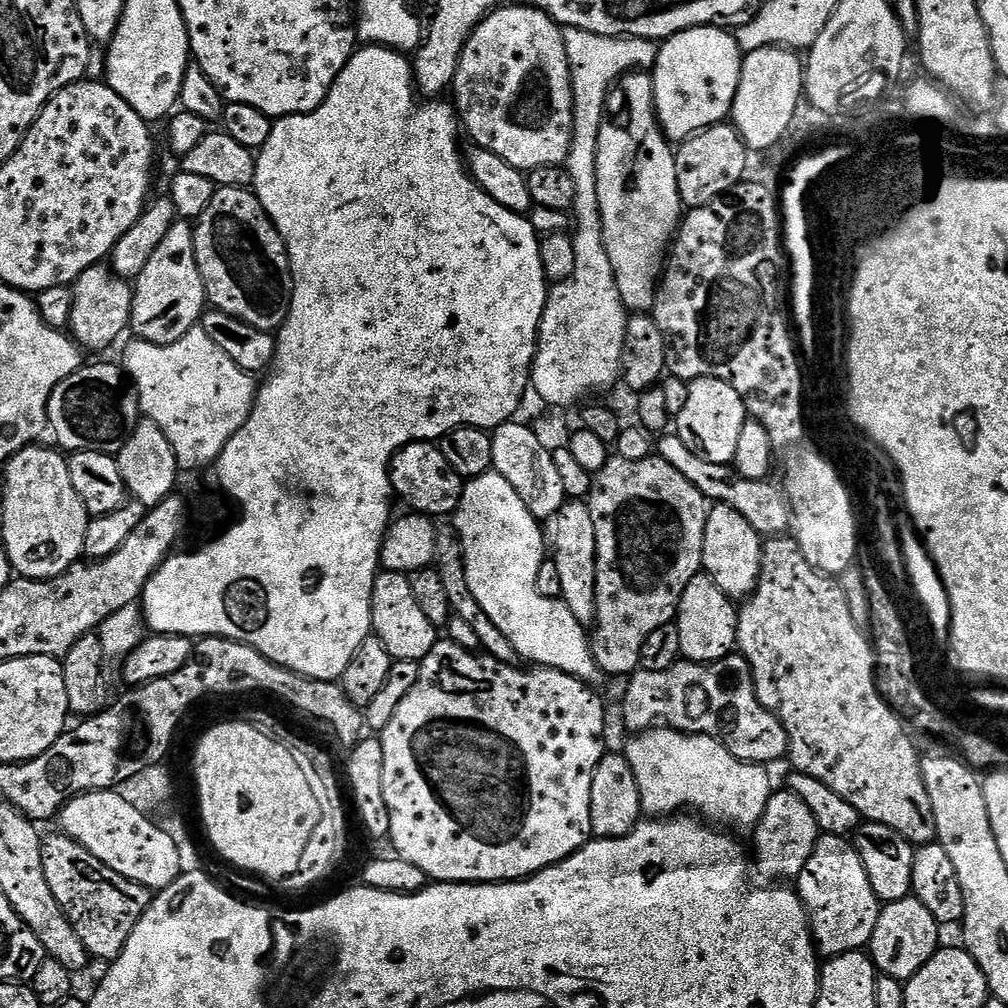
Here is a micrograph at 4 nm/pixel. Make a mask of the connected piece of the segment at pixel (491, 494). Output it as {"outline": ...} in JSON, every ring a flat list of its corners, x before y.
{"outline":[[494,470,471,477,465,483,460,505,456,507,455,520,454,532,460,547,464,549,466,582,470,586,470,594,474,594,474,598,478,598,478,606,490,614,490,622,494,622,494,626,506,634,517,657,521,661,528,660,524,662,532,666,562,670,584,684,599,685,602,673,592,653,585,625,580,624,574,614,570,614,570,606,566,606,563,600,542,598,542,594,538,594,538,570,546,559,546,532,541,521,530,514,530,510,526,510,526,502,518,498,518,490,514,490,514,486,510,486,510,482,506,482,506,478]]}

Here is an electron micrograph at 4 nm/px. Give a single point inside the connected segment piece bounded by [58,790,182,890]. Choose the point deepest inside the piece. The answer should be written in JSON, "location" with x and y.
{"location":[128,841]}

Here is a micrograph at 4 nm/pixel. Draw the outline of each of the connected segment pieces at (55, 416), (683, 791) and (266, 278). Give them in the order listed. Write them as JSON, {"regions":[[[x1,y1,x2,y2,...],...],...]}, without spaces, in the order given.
{"regions":[[[85,363,50,394,48,428,56,435,55,443,68,454,73,452,118,454,134,434,136,425,141,419,140,399,136,387,119,363]],[[653,726,647,732,635,733,631,739,622,748,622,754,630,762,644,812,649,817,667,818,681,810,691,810,697,817,728,830,755,829,774,791,772,780,768,777,769,769,765,765,747,764,734,758,734,754,730,754,730,750,726,750,726,746,713,736,693,736,691,732,678,732,667,726]],[[217,187,214,202,206,206,194,224,194,254,202,274,207,303,263,332,275,333,286,322,292,301,292,267,280,231,266,214,255,191]]]}

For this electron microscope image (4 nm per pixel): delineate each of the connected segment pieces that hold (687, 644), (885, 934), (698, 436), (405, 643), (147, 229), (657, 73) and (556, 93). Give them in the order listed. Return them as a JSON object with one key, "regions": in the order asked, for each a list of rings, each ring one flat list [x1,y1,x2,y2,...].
{"regions":[[[706,574,690,578,682,598,678,602,676,619,680,655,685,661,694,664,713,664,722,658,733,655,738,645,738,622,740,613,731,596,718,590,718,582]],[[913,895,896,900,893,904,884,904,880,910,878,926,874,926,874,934,870,945,870,955,877,973,889,976,901,982,907,982,941,947,941,925,936,923,934,914,922,906]],[[703,376,689,383,686,407,682,414,674,418,674,432,682,438,682,442,686,442,686,446,690,446,690,450,694,450,694,454,698,454,706,462,731,465,742,426,749,418,738,390,734,390,730,382]],[[381,571,377,575,372,591,372,631,393,660,425,660,438,643,438,629,422,614,403,572]],[[167,198,161,200,153,199,145,207,144,212,126,230,126,234,118,241,116,247,110,253,112,268,120,276,115,276,110,269,104,268,103,263,98,263,76,279,74,285,74,310,70,310,70,322,68,328,70,335,81,349,92,352,104,352,123,332,127,333,132,319,132,290,133,285,129,282,135,281,137,276,146,270,146,262,150,262,150,254,158,250,162,238,170,234,172,225,176,223,176,207,174,202]],[[723,27,687,28,660,44,660,53,650,75,656,117,669,141,688,140,710,126,725,123,732,115,744,56,735,35,720,28]],[[520,4,495,8,473,30,462,50,450,92,456,95,454,107,467,139,469,136,475,147,498,154,498,158,527,174,542,166,563,165,568,159,572,141,572,75,561,25,540,9]]]}

